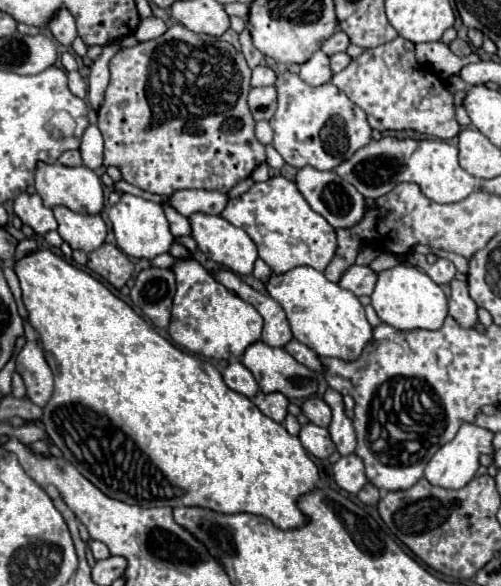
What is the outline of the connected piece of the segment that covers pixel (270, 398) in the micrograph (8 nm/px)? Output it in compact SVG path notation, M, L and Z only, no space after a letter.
M258 393L254 399L254 405L270 419L282 423L286 417L286 407L288 407L288 399L282 393Z

